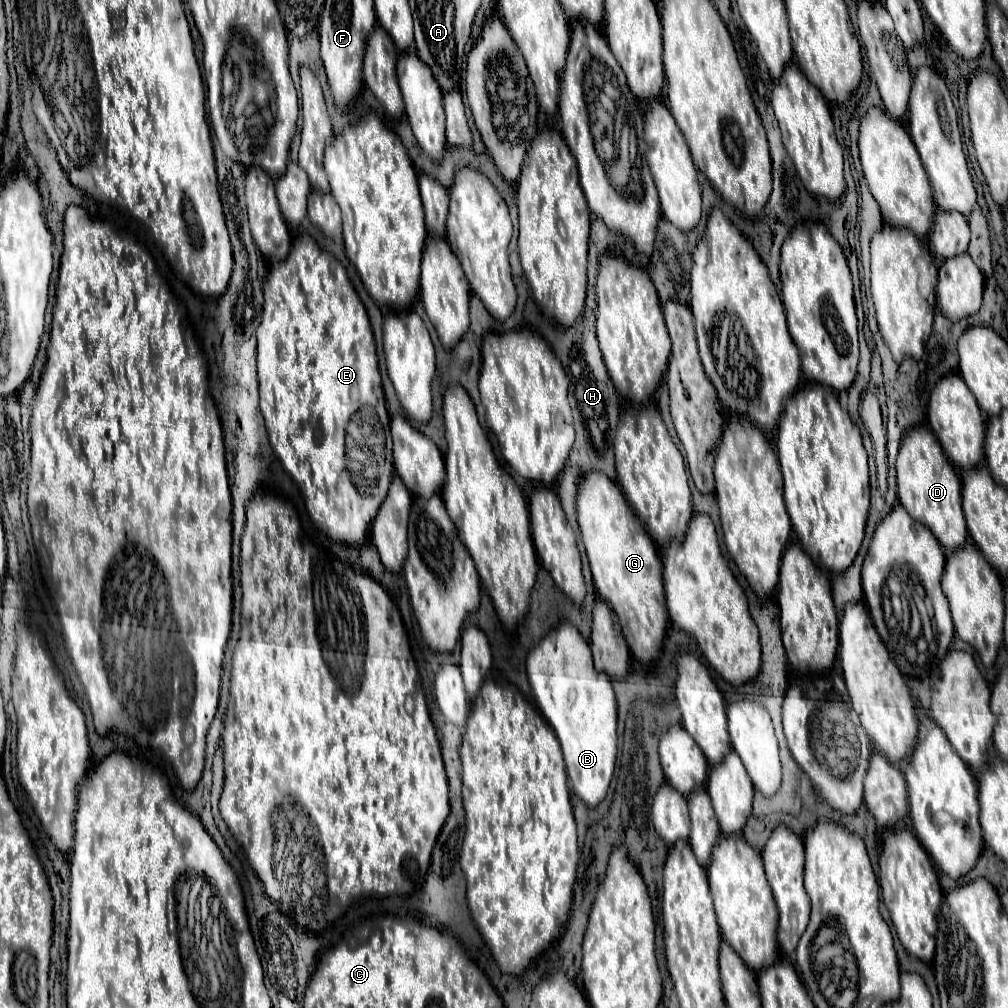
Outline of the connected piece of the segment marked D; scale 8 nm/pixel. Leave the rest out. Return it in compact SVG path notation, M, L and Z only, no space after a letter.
M913 428L901 440L897 454L897 494L913 520L927 526L943 548L955 550L967 540L961 510L961 482L929 428Z

